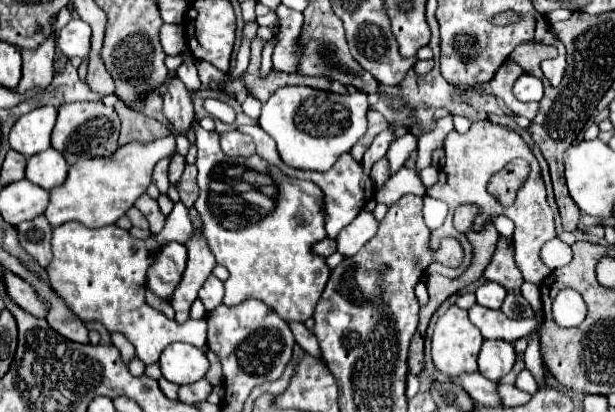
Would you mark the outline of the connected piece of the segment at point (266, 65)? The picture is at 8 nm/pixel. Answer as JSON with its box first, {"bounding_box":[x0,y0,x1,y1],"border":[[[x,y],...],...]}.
{"bounding_box":[259,38,275,78],"border":[[[271,38],[263,48],[263,60],[261,60],[261,68],[259,68],[261,78],[265,78],[271,72],[271,52],[273,52],[273,48],[275,48],[275,38]]]}

